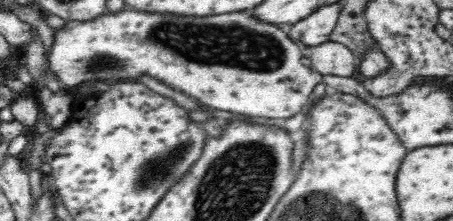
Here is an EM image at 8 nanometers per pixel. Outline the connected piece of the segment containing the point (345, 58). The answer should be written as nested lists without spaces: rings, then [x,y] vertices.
[[[323,42],[304,49],[315,70],[322,75],[338,75],[352,78],[357,67],[356,55],[346,46],[337,42]]]

